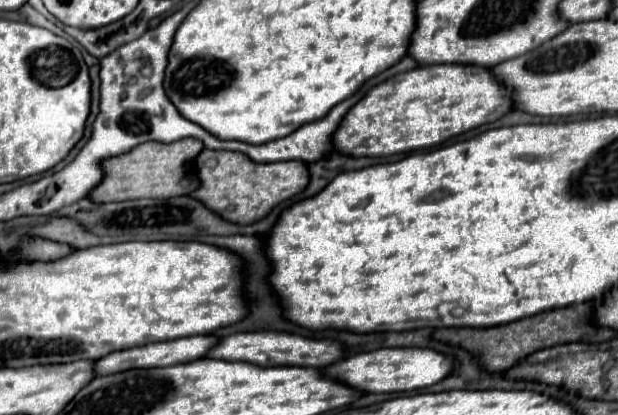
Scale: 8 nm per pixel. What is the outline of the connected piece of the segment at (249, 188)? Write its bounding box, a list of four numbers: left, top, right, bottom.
[194,149,310,225]

